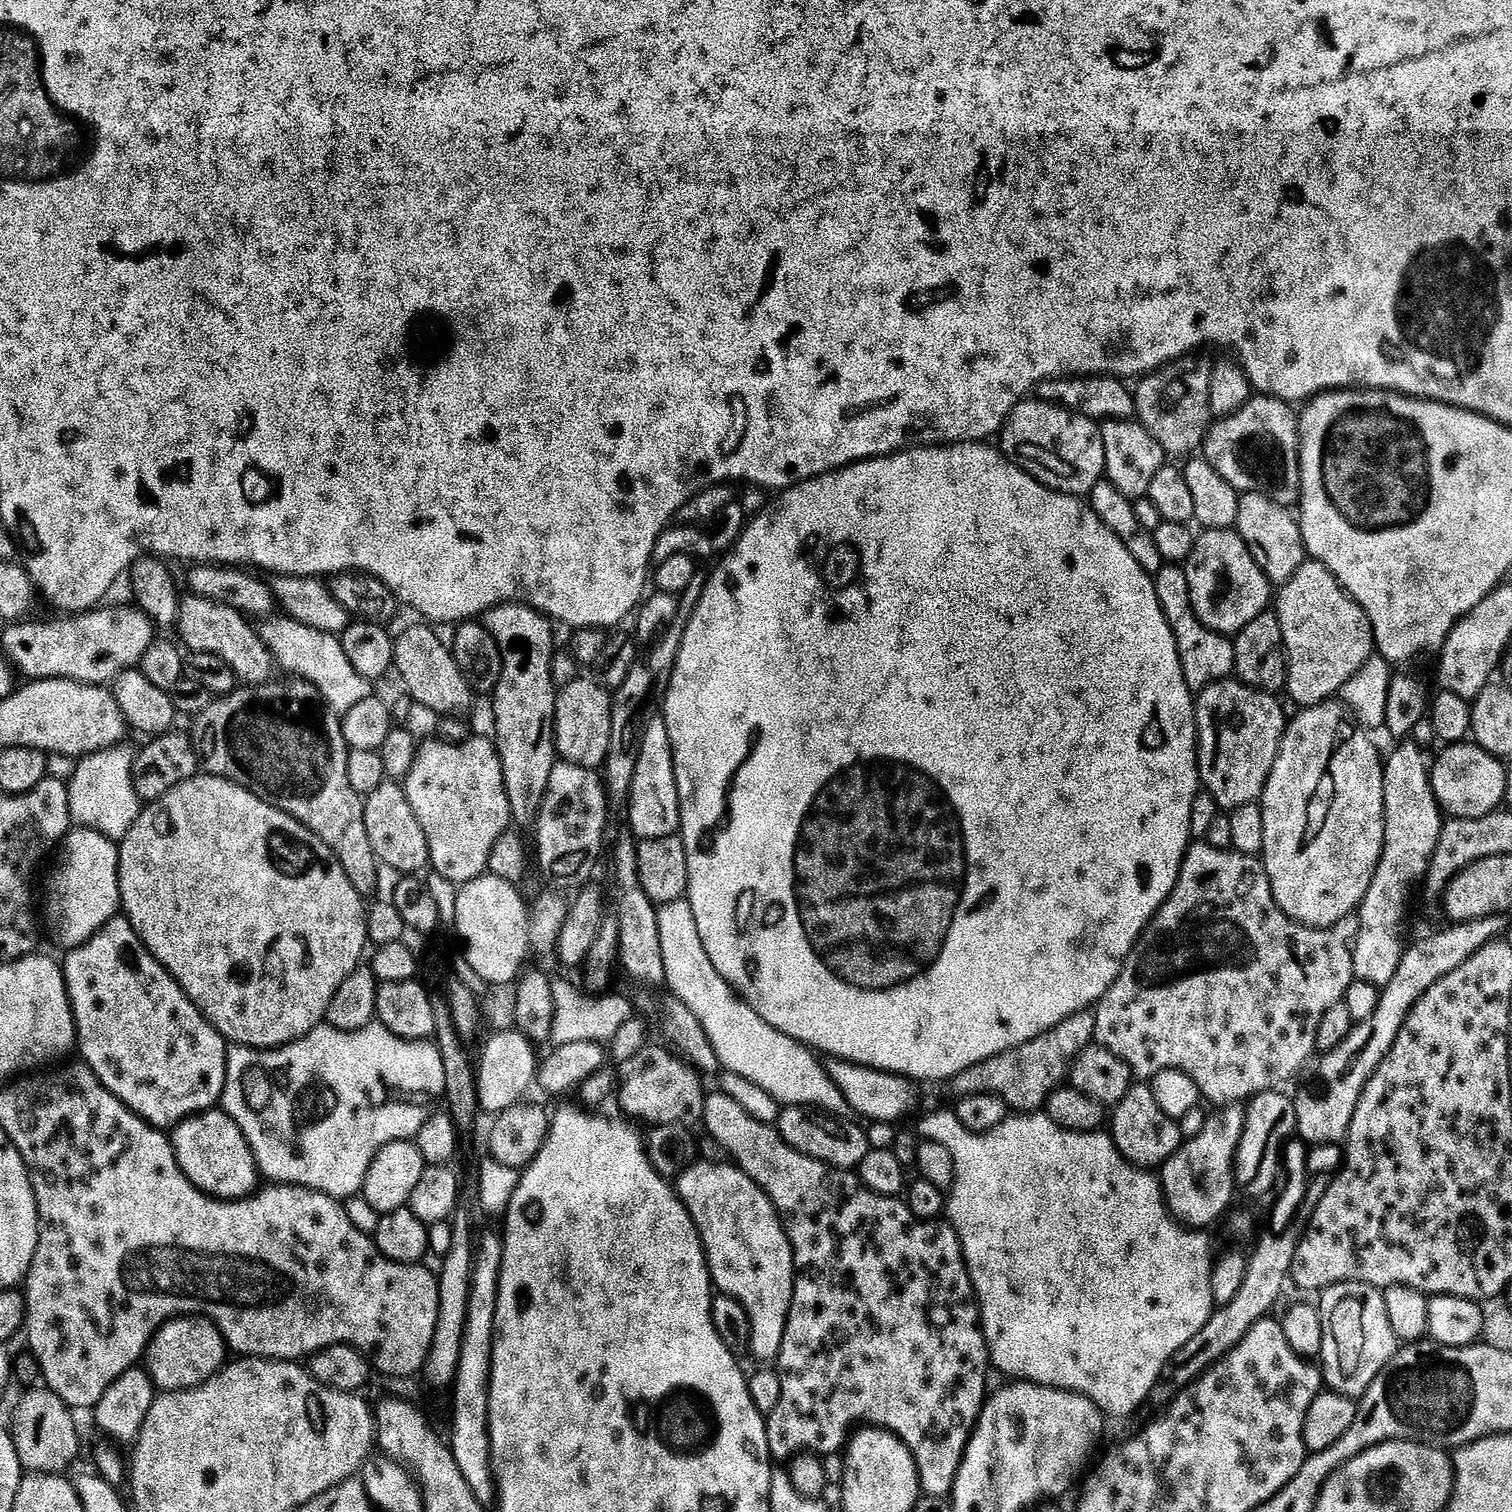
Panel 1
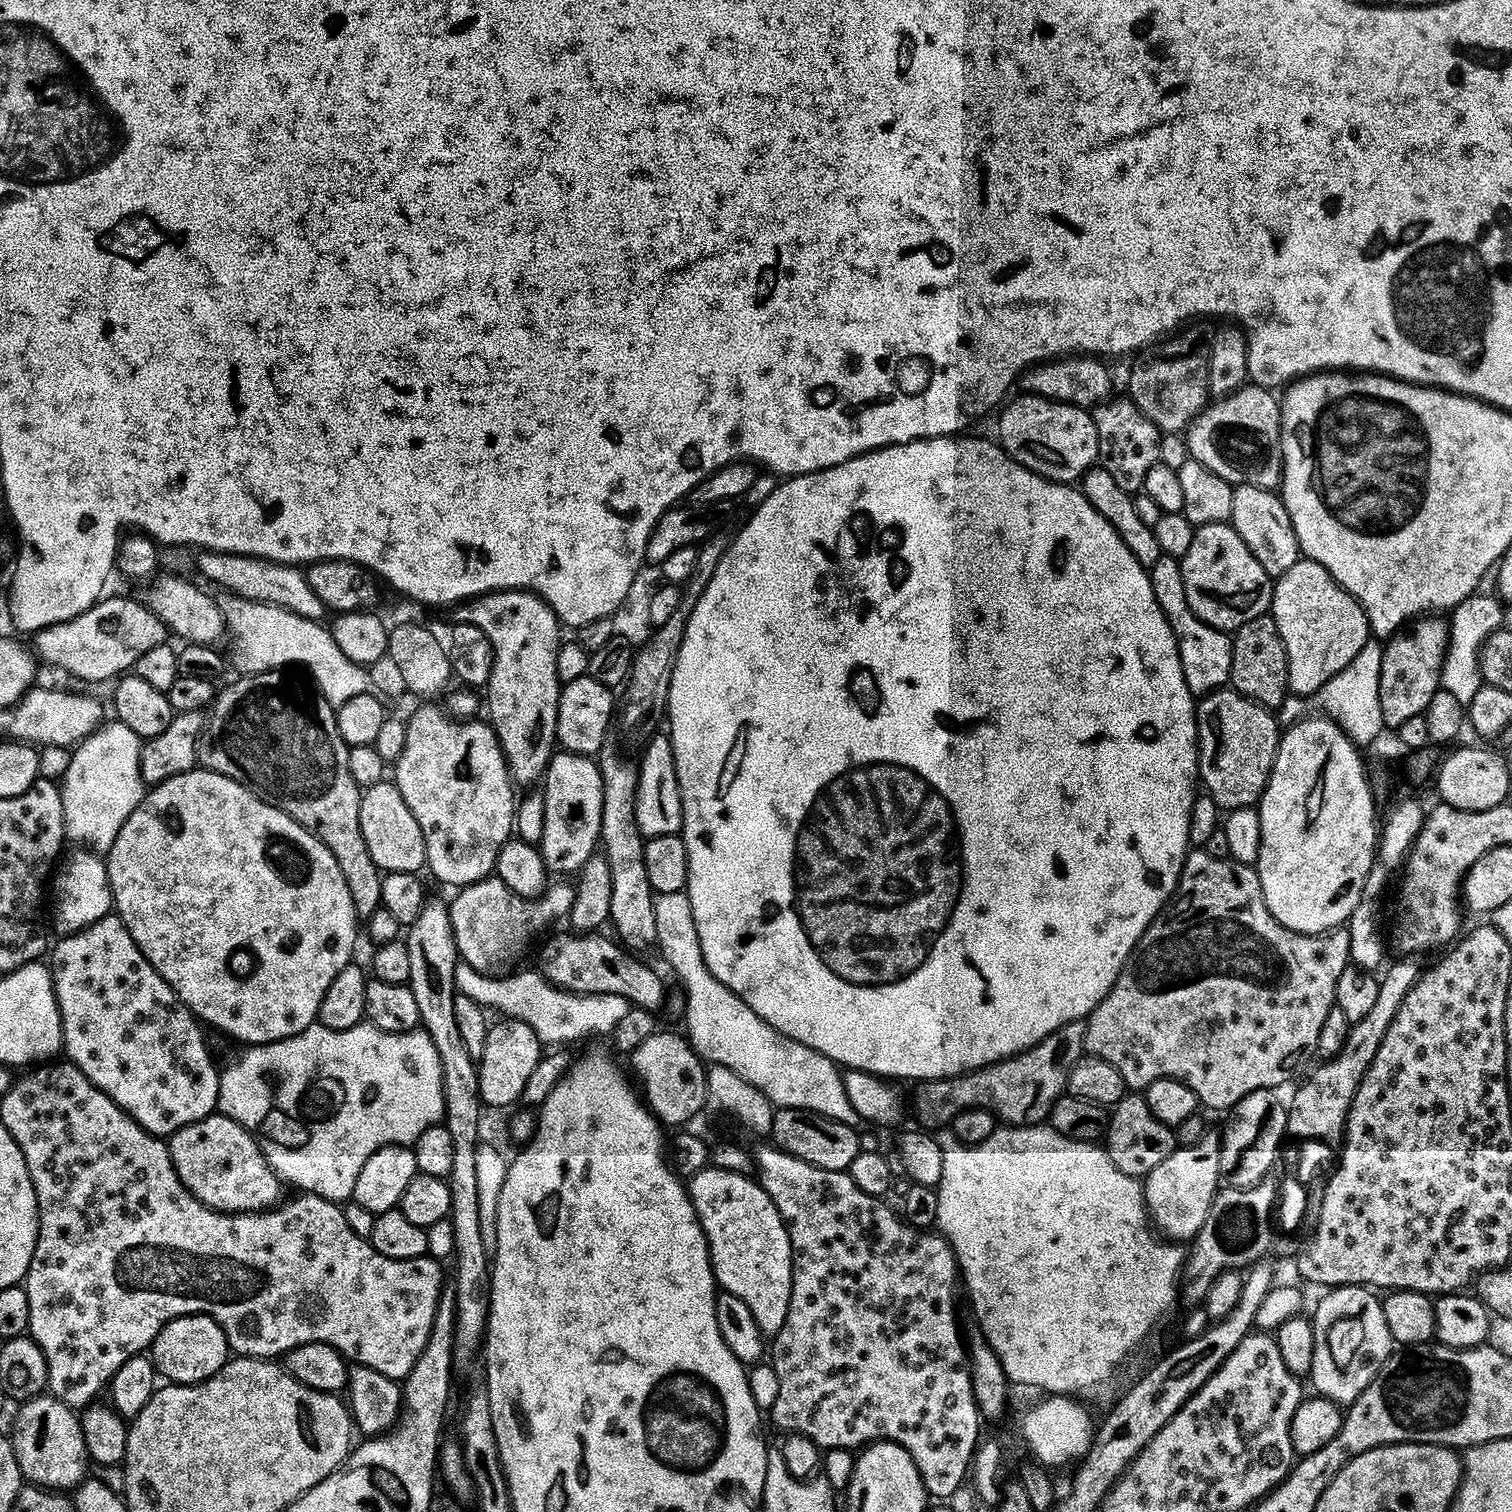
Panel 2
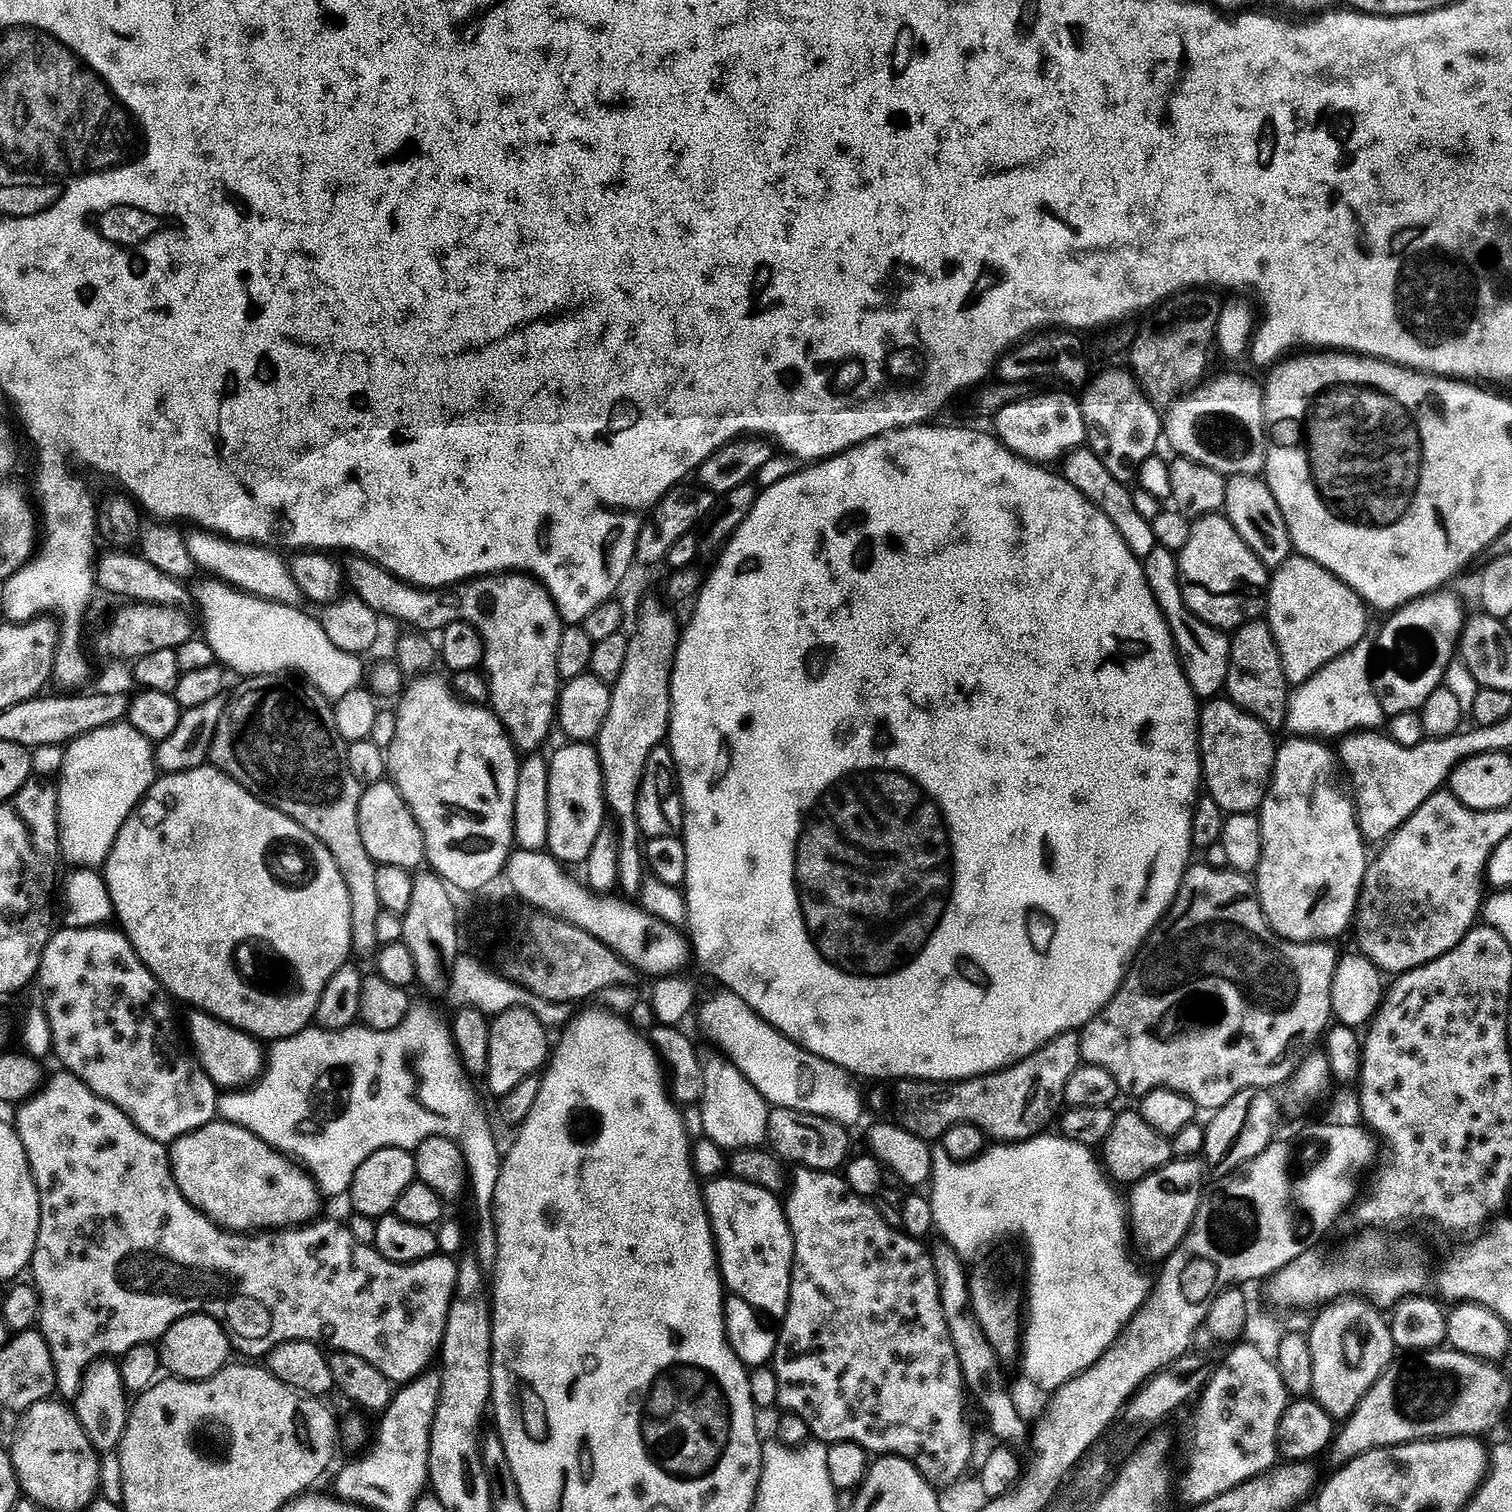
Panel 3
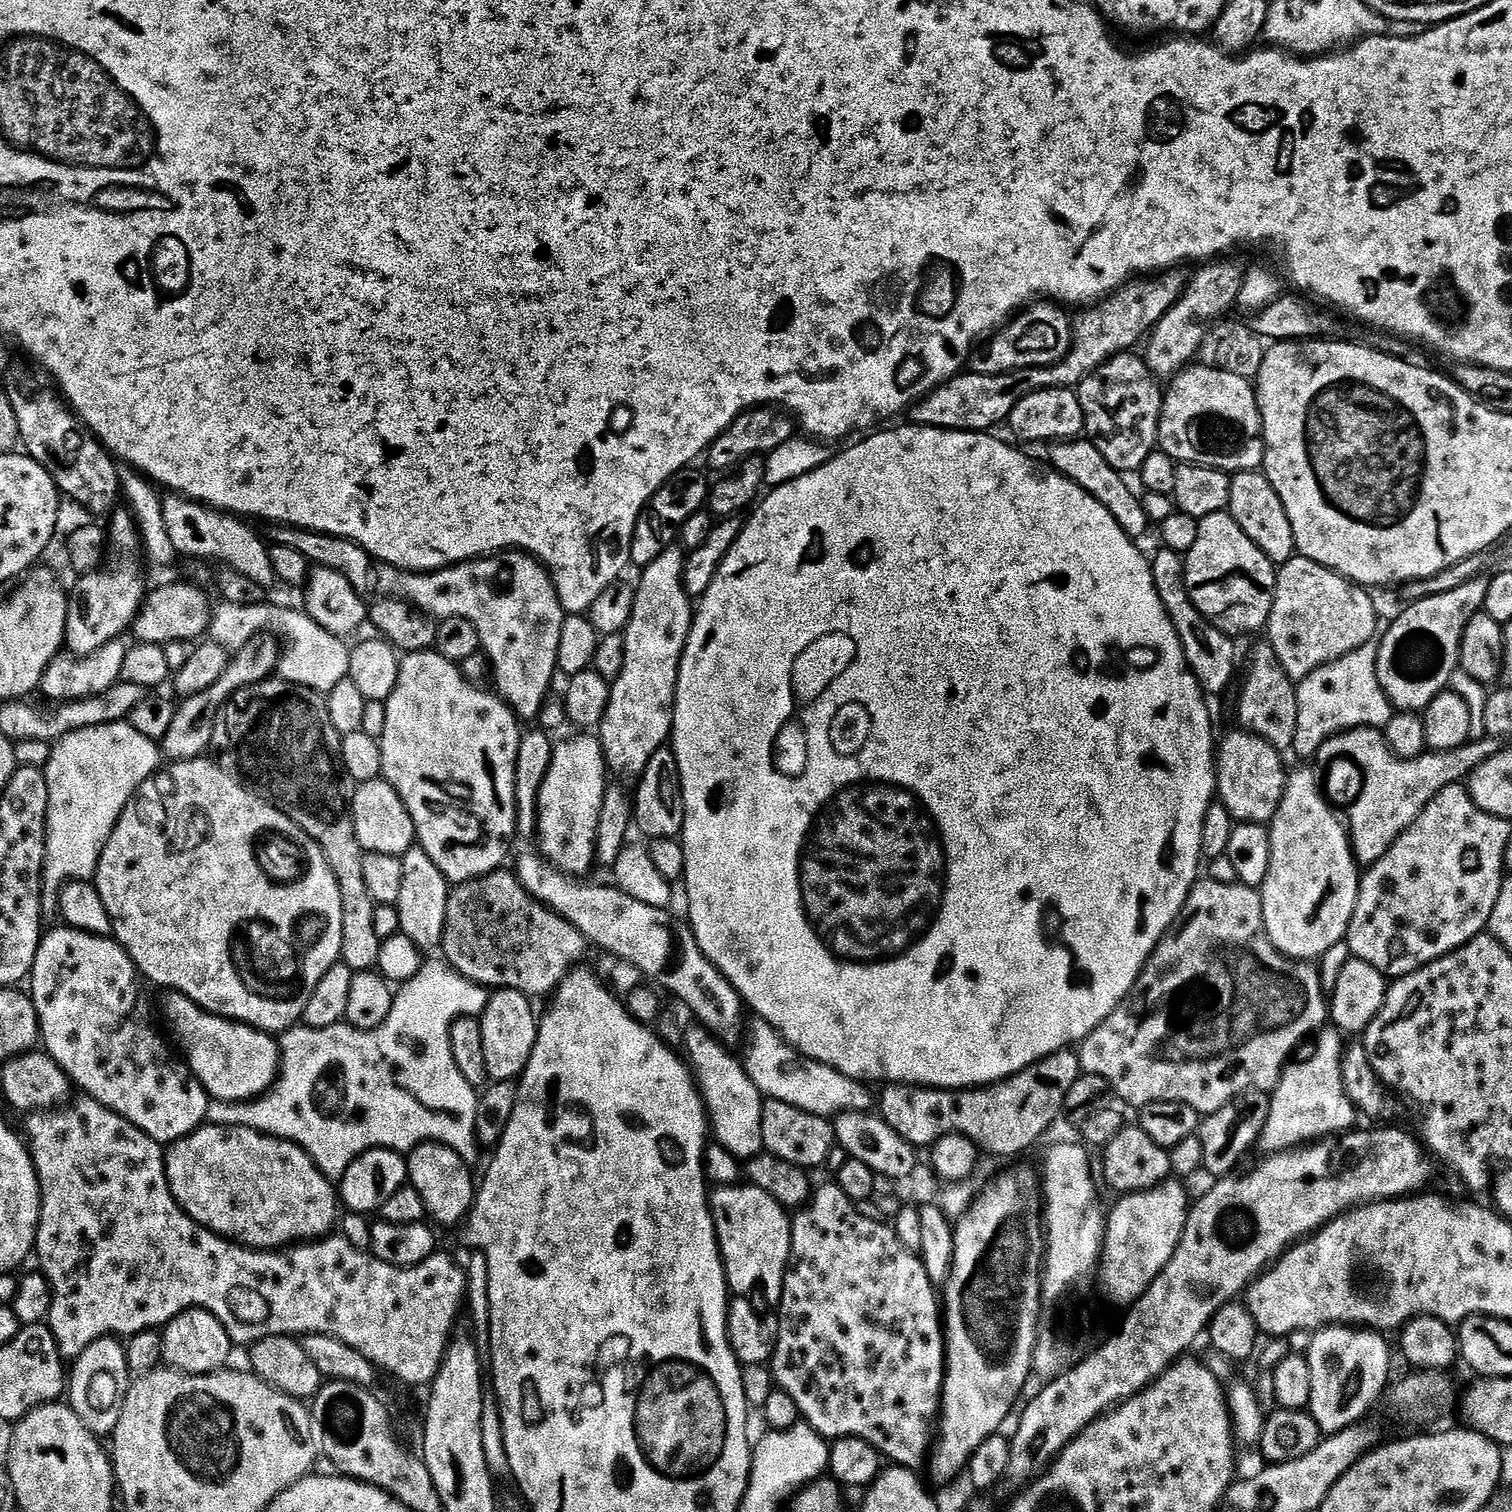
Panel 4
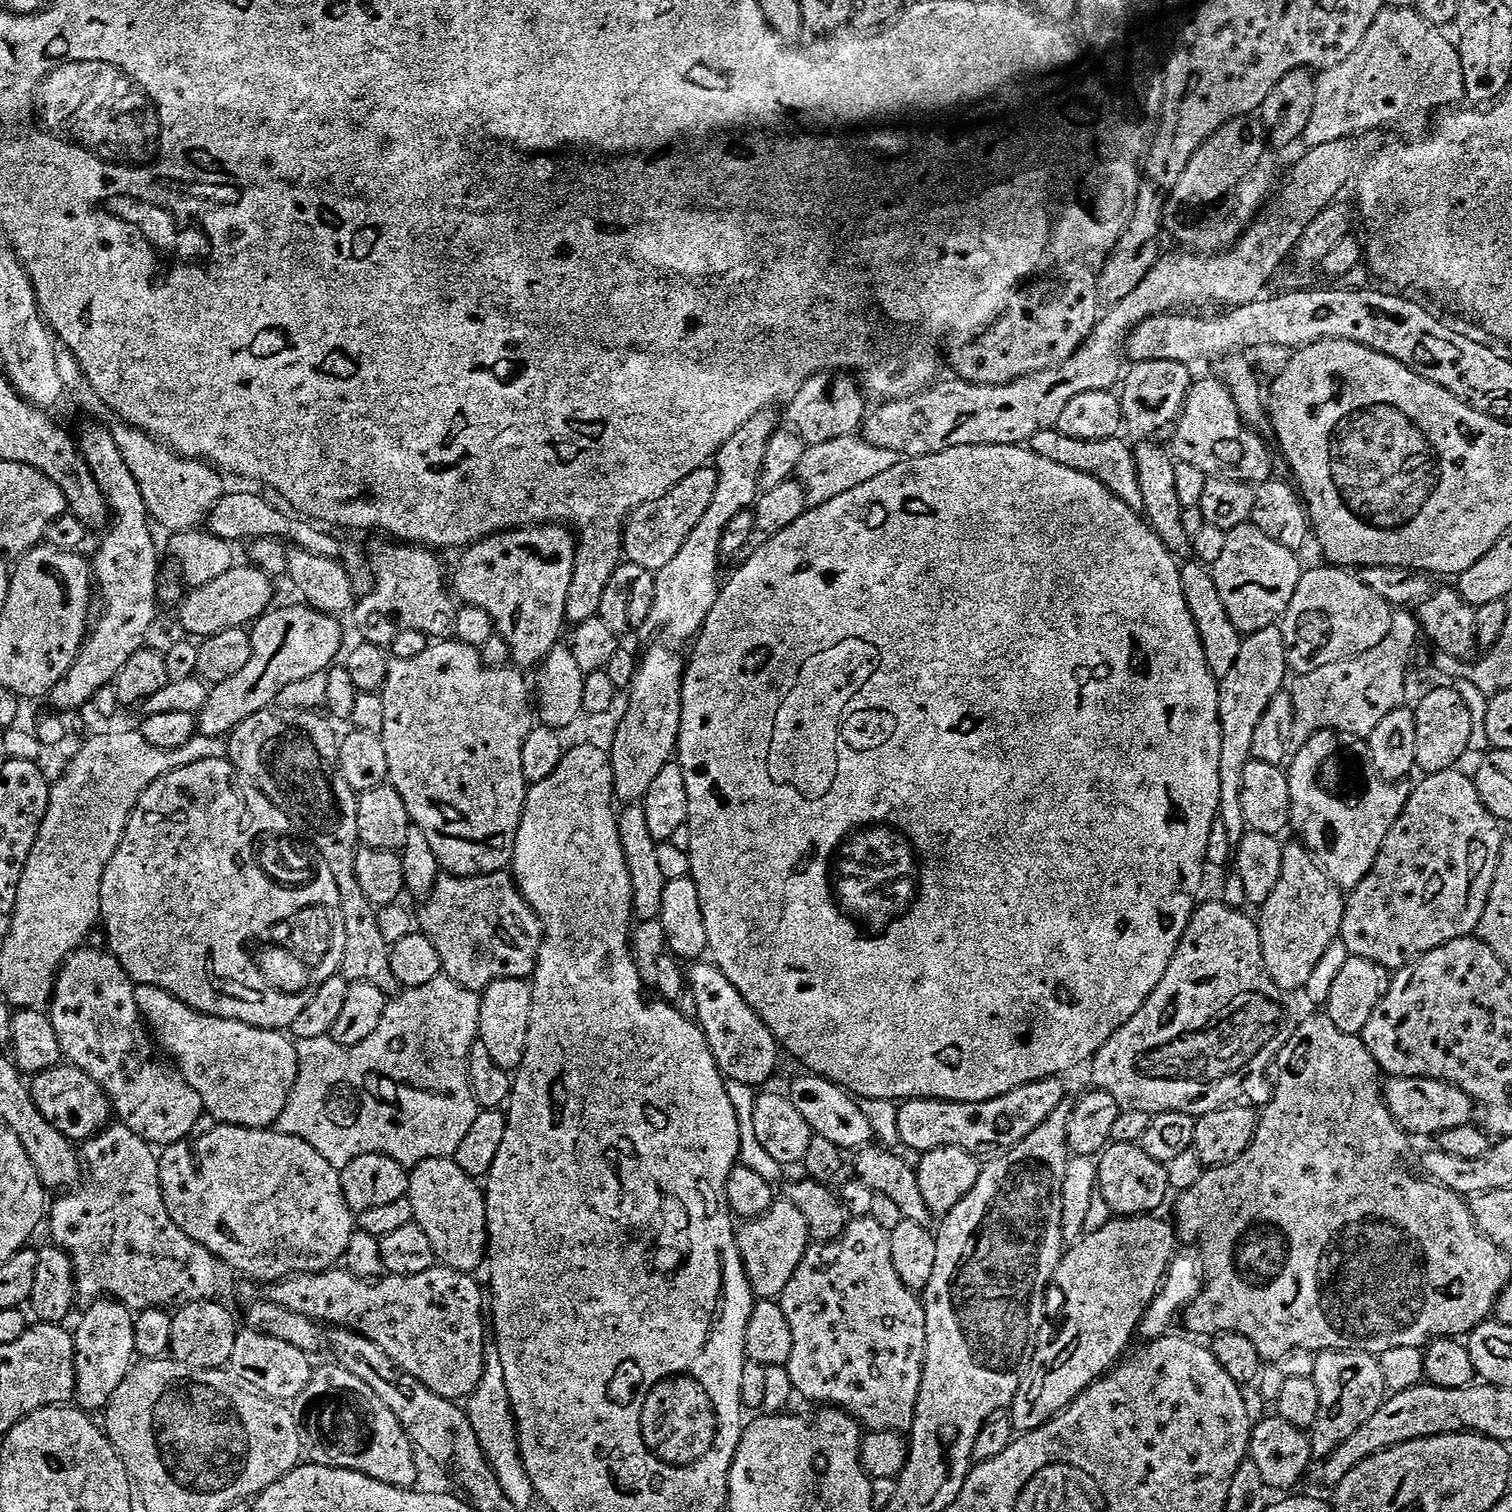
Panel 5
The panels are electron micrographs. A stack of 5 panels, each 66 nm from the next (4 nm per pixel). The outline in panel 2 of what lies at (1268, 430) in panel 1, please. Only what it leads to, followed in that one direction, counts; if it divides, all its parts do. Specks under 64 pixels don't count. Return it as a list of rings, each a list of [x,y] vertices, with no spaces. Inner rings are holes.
[[[1245,386],[1232,393],[1231,396],[1209,403],[1208,407],[1193,421],[1192,427],[1186,433],[1186,439],[1188,439],[1187,455],[1202,466],[1206,466],[1206,470],[1218,474],[1218,478],[1222,478],[1227,484],[1238,486],[1238,474],[1230,472],[1230,468],[1224,466],[1218,458],[1218,452],[1214,448],[1214,442],[1212,442],[1214,434],[1216,434],[1220,424],[1234,422],[1234,424],[1250,426],[1254,430],[1254,434],[1262,434],[1262,438],[1272,438],[1272,442],[1280,442],[1280,400],[1272,396],[1275,395],[1267,388]]]

